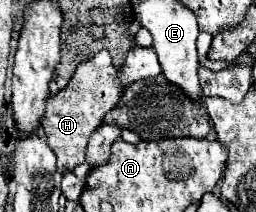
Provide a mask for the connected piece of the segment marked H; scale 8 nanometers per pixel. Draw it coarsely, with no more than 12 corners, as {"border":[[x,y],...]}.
{"border":[[102,49],[46,101],[58,171],[84,163],[122,83]]}

